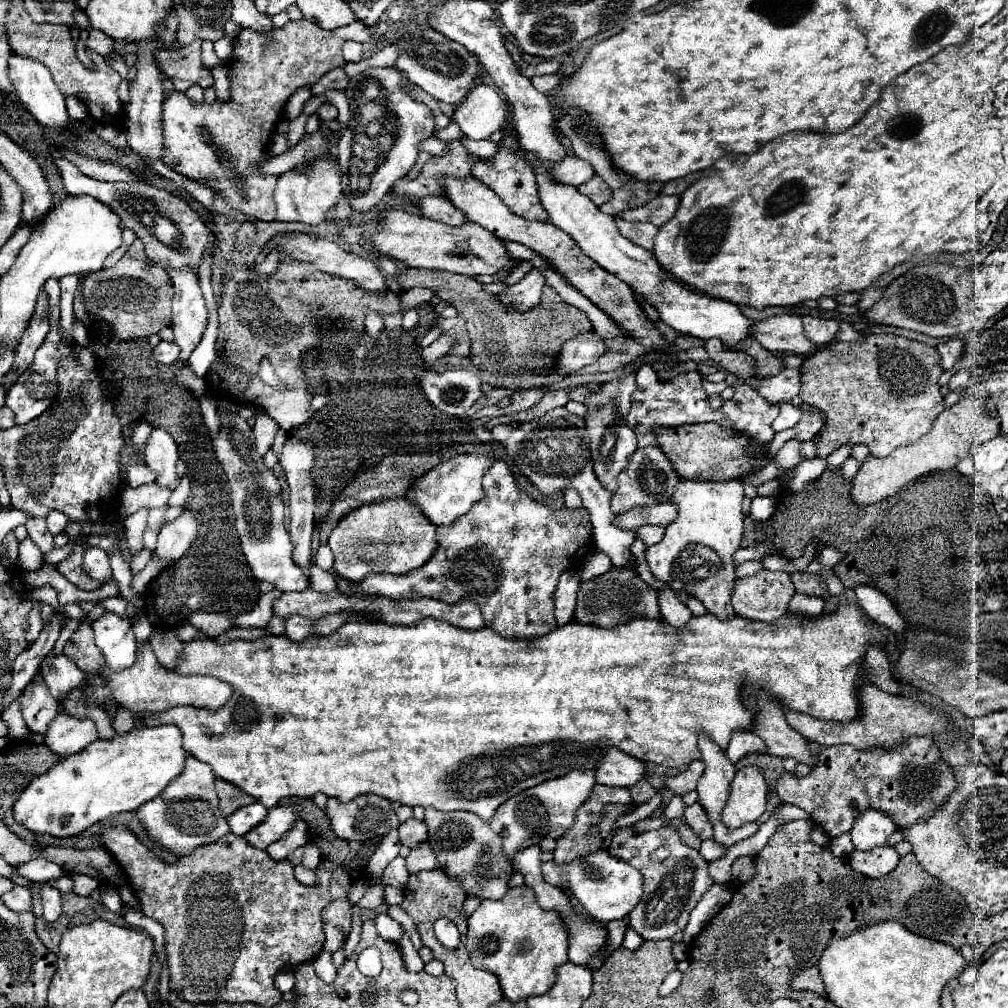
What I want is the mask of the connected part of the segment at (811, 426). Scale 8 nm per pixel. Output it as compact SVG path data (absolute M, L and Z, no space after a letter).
M796 396L796 398L792 400L792 404L794 404L798 410L802 410L800 422L798 422L794 428L784 430L784 432L778 432L778 434L774 436L770 442L770 446L767 446L766 456L756 459L756 466L758 466L758 468L752 473L756 473L769 460L774 458L776 450L782 448L788 440L802 440L802 442L806 442L806 440L812 440L812 438L820 432L824 420L826 420L826 414L824 414L820 408L804 408L800 396Z

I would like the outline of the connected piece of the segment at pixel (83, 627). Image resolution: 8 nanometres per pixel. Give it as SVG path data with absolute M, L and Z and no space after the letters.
M80 624L80 628L72 634L68 644L64 646L64 654L72 658L84 674L100 672L106 666L102 652L94 644L94 634L90 624Z

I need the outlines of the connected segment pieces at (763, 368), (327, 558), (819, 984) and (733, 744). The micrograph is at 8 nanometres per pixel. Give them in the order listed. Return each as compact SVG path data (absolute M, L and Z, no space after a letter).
M748 340L744 344L744 352L748 352L750 356L754 356L756 370L758 370L758 378L762 378L762 376L776 376L784 368L782 358L776 356L776 354L772 354L772 352L768 352L766 348L758 346L756 340Z
M324 544L324 546L318 548L318 552L316 552L316 556L314 556L314 564L316 564L318 568L322 568L322 570L330 570L330 568L332 568L334 556L332 556L332 550L328 548L328 544Z
M816 966L812 968L804 968L800 972L794 972L794 980L792 980L792 986L798 988L798 990L810 990L810 992L818 992L820 996L826 998L826 988L824 988L824 982L822 982L822 976L818 972Z
M738 730L738 734L734 732L726 756L730 758L730 762L738 762L748 754L768 754L768 748L762 742L762 738L758 738L754 732L746 732L746 730Z

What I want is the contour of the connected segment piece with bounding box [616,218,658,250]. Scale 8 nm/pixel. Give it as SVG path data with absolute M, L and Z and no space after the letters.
M618 218L616 226L618 226L618 230L620 230L622 236L626 236L632 242L636 242L638 246L642 246L646 250L654 248L652 240L654 240L658 228L654 228L652 224L648 224L648 222L626 222L626 220Z

